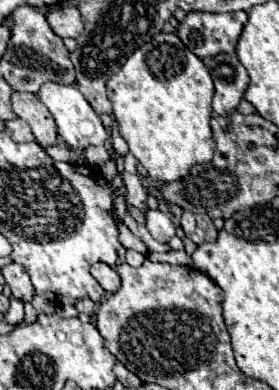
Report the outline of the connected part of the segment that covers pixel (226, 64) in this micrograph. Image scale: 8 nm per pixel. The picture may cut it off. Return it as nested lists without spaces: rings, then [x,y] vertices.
[[[221,53],[213,59],[205,59],[203,63],[213,75],[215,83],[213,111],[219,115],[229,115],[237,109],[239,101],[243,99],[249,87],[249,75],[235,55]]]

